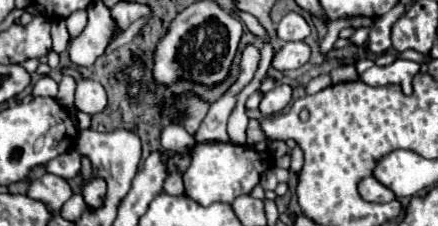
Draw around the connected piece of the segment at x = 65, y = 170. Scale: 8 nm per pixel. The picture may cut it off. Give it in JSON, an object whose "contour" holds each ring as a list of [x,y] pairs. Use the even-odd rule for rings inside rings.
{"contour":[[[65,152],[65,154],[57,156],[55,160],[51,160],[47,164],[47,172],[57,174],[57,176],[61,176],[65,180],[75,178],[79,174],[79,170],[81,170],[81,162],[79,162],[79,154],[77,152]]]}

